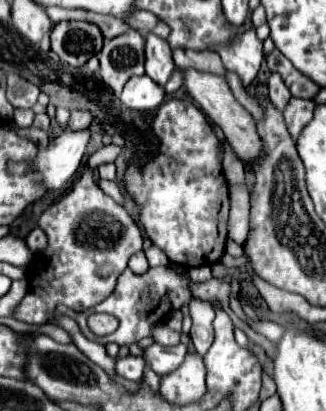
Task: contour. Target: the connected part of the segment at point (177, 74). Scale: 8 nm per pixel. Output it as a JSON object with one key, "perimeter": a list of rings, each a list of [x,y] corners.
{"perimeter":[[[175,67],[175,71],[173,75],[171,75],[169,81],[165,85],[165,93],[169,96],[173,95],[176,91],[178,91],[183,86],[183,73],[180,72],[181,69]]]}

